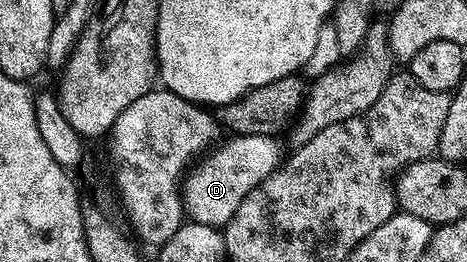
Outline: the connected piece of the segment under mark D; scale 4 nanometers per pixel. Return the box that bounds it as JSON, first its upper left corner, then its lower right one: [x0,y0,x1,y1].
[184,135,285,230]

